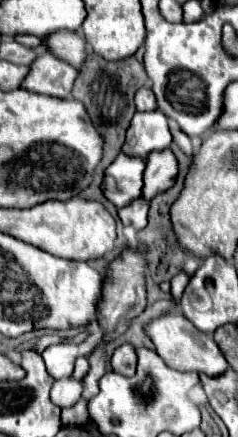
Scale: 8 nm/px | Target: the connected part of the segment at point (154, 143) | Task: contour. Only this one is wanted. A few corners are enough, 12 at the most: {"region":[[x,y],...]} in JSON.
{"region":[[136,112],[122,152],[146,158],[172,144],[162,112]]}

